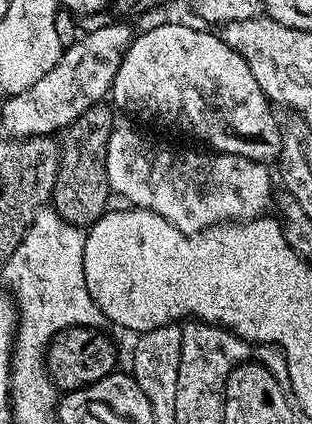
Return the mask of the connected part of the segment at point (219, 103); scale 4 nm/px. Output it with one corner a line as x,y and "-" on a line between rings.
157,24
142,36
141,33
134,35
115,74
112,107
129,112
133,104
138,104
147,115
158,116
163,123
202,140
206,149
262,162
276,161
281,155
283,132
278,117
277,120
273,117
271,101
263,94
259,82
255,82
255,74
251,74
241,55
231,50
216,31
205,31
209,32
188,28
185,24

